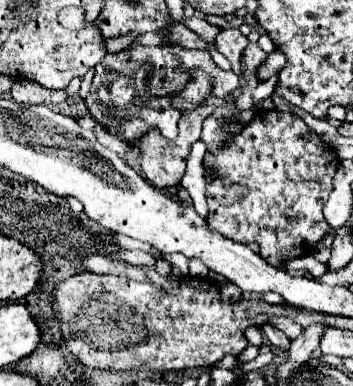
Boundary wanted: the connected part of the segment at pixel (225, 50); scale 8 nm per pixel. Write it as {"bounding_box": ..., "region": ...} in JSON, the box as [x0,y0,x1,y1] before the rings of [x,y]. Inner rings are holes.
{"bounding_box":[215,28,249,88],"region":[[[225,28],[215,38],[215,50],[221,52],[231,62],[231,68],[239,76],[239,85],[243,88],[248,86],[248,81],[245,80],[239,66],[241,66],[241,54],[243,54],[243,50],[245,50],[247,44],[249,44],[247,38],[241,36],[237,28]]]}

